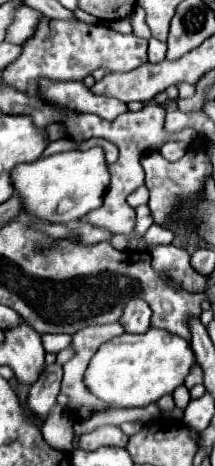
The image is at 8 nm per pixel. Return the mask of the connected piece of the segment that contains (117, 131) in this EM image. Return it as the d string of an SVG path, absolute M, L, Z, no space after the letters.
M146 103L140 111L136 111L136 113L126 111L126 113L118 115L114 121L106 121L106 119L100 119L96 115L84 115L84 113L76 113L76 111L72 111L70 115L66 115L66 119L62 119L62 125L66 127L66 137L68 139L72 139L76 143L82 143L90 137L104 137L120 149L118 161L108 165L110 167L110 187L104 195L102 207L98 207L98 209L84 215L84 219L88 223L92 223L96 227L102 227L102 229L108 229L114 235L132 233L132 229L134 229L134 209L126 203L126 197L134 189L144 185L144 171L142 171L142 165L140 165L142 155L146 155L150 151L156 151L164 143L170 143L170 141L182 141L186 145L190 145L192 141L198 139L198 133L194 129L184 129L180 133L166 131L164 115L166 115L164 107L160 107L156 103Z

